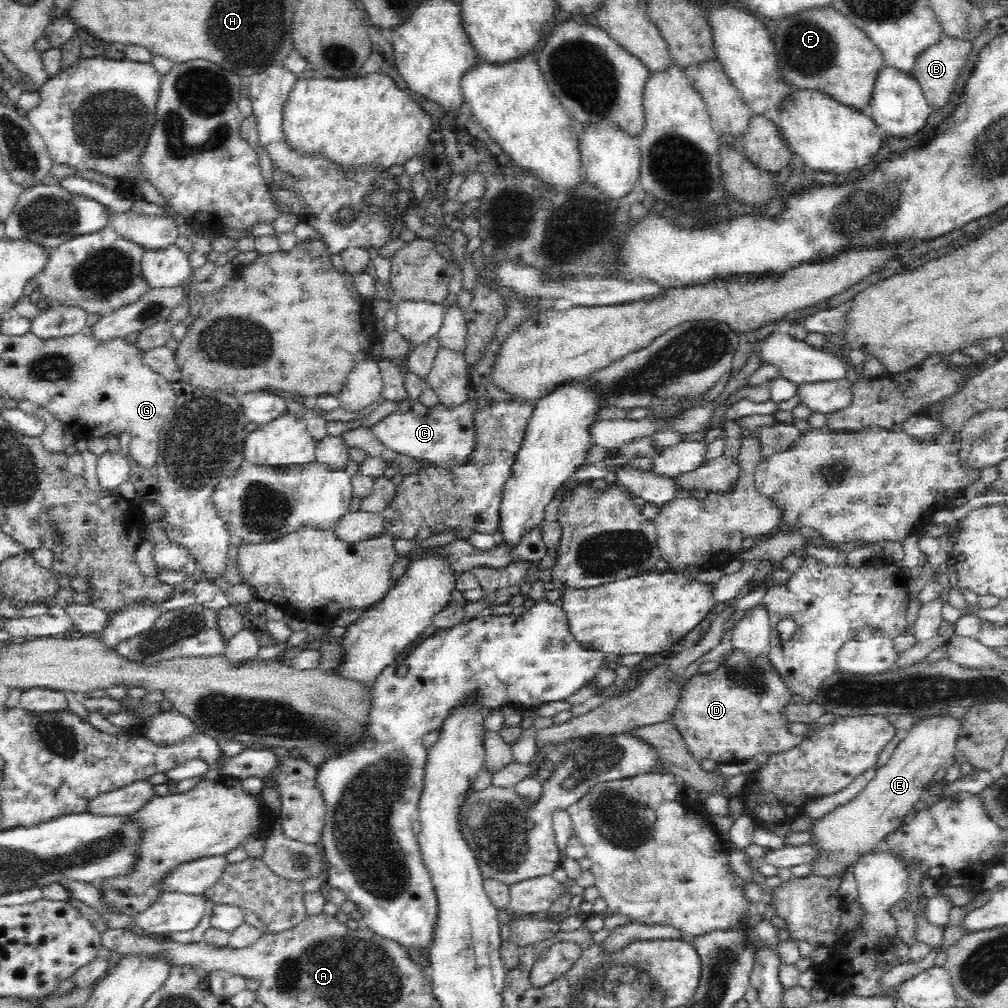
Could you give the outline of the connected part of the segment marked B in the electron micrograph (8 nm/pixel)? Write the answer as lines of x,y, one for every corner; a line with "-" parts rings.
943,32
938,42
927,46
913,60
911,75
919,82
923,95
932,109
935,107
943,108
948,104
956,81
960,77
960,72
964,64
966,64
971,47
970,42
969,40
952,37
952,35

